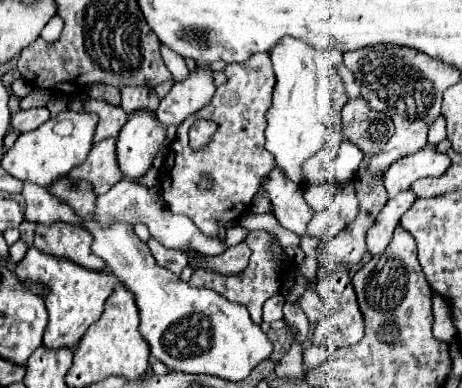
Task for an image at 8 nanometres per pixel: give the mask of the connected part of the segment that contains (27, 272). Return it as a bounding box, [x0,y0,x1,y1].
[17,246,119,348]

